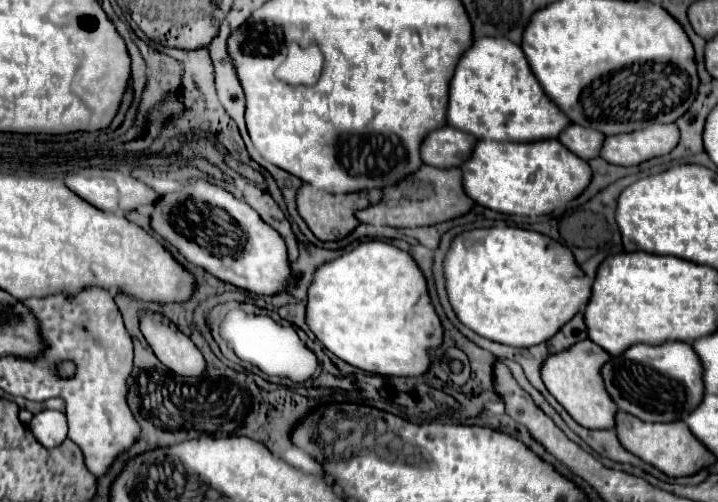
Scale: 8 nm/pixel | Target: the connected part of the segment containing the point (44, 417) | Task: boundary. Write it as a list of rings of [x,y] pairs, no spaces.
[[[41,410],[31,420],[31,432],[45,448],[55,448],[67,438],[67,418],[59,410]]]

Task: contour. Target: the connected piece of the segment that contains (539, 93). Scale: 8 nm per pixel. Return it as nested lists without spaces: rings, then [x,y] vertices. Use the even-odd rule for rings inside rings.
[[[475,38],[473,46],[461,56],[457,70],[449,88],[449,112],[447,120],[453,128],[473,134],[479,140],[499,140],[499,142],[537,142],[547,138],[559,138],[559,134],[571,126],[569,116],[557,108],[553,100],[543,92],[541,84],[533,76],[529,62],[521,46],[505,38]]]

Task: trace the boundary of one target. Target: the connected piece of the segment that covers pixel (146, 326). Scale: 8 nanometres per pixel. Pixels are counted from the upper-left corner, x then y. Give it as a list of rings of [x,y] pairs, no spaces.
[[[145,312],[141,316],[141,330],[147,338],[155,356],[179,376],[203,376],[207,362],[199,348],[179,332],[169,320],[163,320],[159,314]]]

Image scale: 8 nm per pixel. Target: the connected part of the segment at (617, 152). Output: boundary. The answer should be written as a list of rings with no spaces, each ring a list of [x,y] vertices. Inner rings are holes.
[[[653,124],[641,132],[607,136],[601,158],[617,166],[637,166],[657,156],[669,154],[679,144],[677,124]]]

